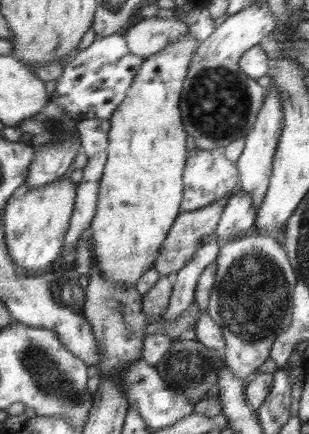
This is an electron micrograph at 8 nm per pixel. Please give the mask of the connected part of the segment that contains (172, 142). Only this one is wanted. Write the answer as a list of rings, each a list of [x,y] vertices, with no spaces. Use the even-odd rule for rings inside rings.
[[[190,30],[176,42],[144,58],[126,96],[110,117],[107,161],[100,179],[96,213],[89,228],[94,240],[94,254],[104,278],[120,286],[134,286],[146,270],[154,267],[154,260],[162,248],[174,220],[180,213],[183,196],[182,173],[186,165],[186,132],[180,114],[180,96],[188,68],[199,42]]]

